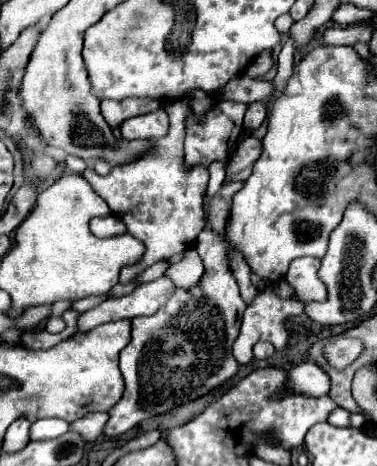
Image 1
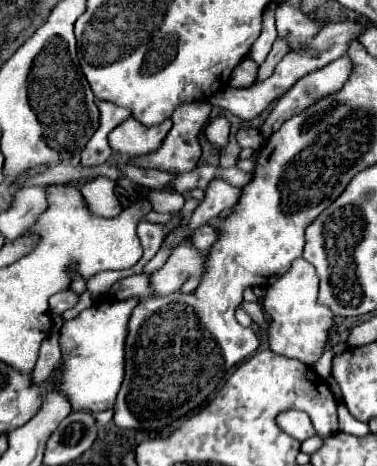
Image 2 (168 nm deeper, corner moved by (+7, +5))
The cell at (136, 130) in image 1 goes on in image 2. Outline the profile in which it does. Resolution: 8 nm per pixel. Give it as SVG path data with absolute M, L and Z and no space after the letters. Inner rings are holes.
M127 118L109 134L109 146L113 152L125 158L139 158L157 150L171 128L171 120L165 120L159 126L141 126L137 120Z

